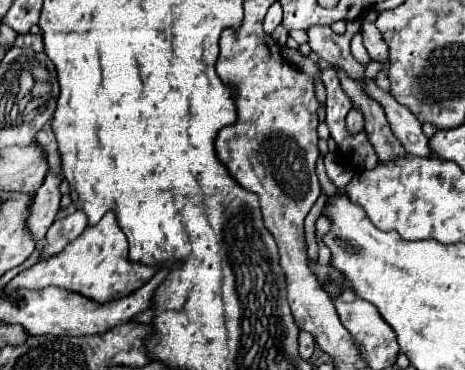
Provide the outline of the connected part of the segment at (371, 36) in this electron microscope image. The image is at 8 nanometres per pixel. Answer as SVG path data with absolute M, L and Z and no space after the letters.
M364 22L360 32L362 32L364 46L366 46L370 58L376 58L376 60L384 60L384 62L388 62L388 48L386 48L386 42L382 40L378 28L376 28L372 22Z

